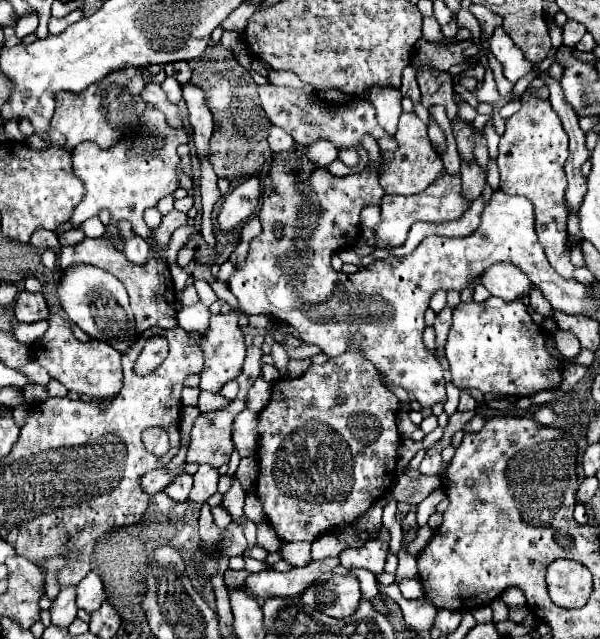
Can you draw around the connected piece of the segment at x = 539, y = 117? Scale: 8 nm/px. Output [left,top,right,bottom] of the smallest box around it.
[497,90,575,278]

